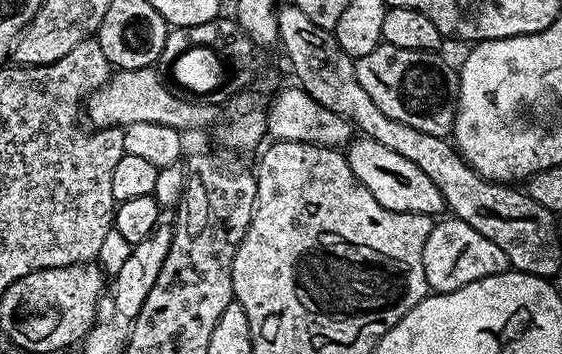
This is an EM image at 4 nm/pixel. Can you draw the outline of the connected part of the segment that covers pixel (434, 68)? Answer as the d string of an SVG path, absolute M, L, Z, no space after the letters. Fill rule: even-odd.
M382 43L374 47L370 55L355 58L358 83L362 83L366 95L370 95L390 119L398 119L398 123L406 123L406 127L414 127L414 131L447 138L456 121L460 79L457 70L451 69L440 55L436 51L406 51L406 47Z

